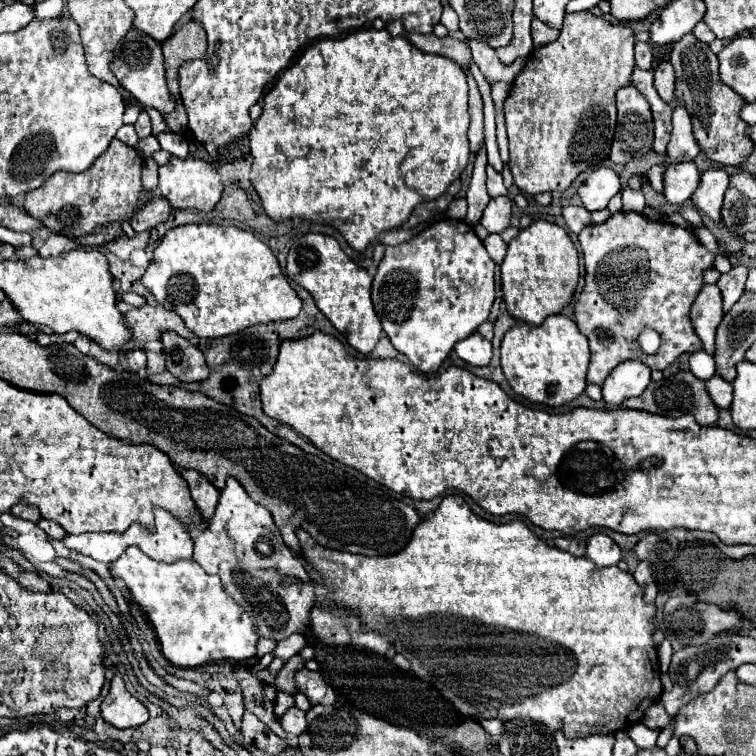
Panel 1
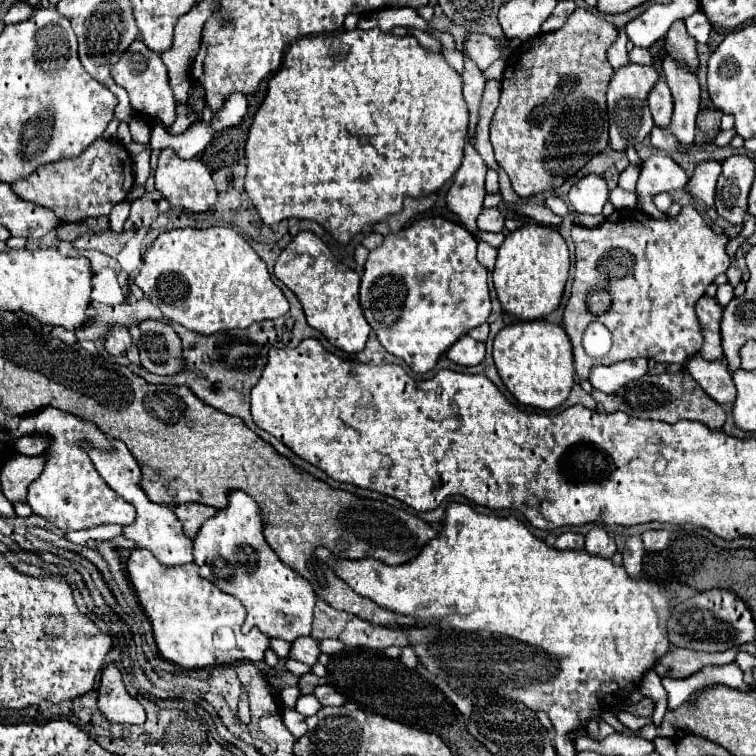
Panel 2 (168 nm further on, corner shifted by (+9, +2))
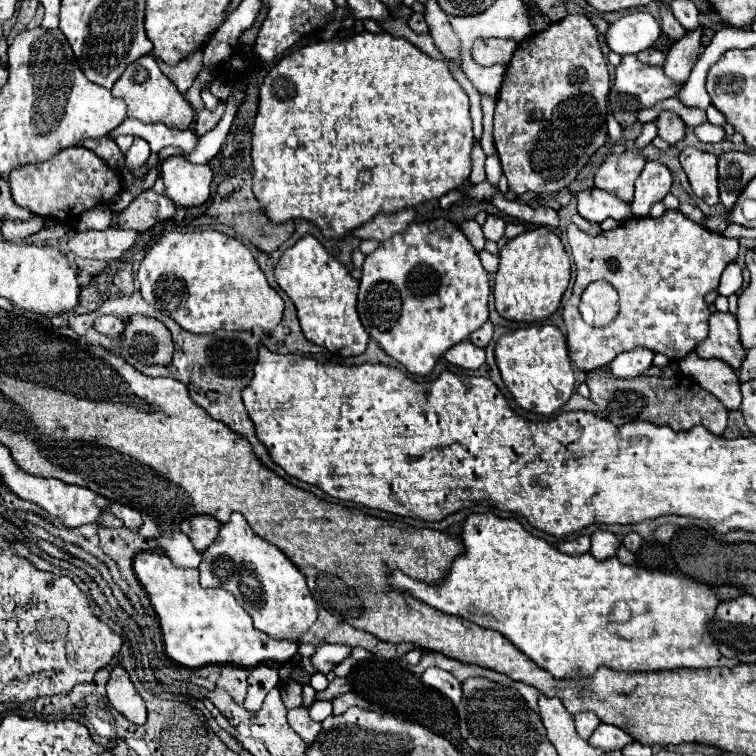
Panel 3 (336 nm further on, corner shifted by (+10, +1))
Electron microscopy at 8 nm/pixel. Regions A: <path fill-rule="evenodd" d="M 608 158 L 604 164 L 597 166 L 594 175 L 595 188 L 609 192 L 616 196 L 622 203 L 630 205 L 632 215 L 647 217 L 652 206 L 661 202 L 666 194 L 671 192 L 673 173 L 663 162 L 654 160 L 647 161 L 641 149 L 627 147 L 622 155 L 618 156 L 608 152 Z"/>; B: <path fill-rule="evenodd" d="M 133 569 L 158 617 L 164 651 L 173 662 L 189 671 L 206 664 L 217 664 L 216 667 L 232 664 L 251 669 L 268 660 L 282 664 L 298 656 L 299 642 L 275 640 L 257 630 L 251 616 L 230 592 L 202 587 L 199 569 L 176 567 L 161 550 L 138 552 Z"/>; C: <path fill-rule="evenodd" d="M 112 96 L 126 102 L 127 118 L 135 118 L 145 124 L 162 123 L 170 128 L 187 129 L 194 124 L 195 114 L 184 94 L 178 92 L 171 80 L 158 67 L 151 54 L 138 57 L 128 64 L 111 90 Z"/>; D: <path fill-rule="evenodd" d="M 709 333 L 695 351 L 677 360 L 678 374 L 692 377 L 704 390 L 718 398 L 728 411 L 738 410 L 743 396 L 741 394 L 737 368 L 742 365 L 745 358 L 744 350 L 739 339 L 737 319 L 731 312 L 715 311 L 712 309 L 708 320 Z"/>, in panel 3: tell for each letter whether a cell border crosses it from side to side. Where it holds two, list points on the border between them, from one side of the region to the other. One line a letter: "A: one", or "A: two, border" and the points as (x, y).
A: two, border (646, 160), (634, 180), (634, 193), (631, 204)
B: one
C: one
D: two, border (695, 350), (701, 357), (723, 359), (736, 370)

